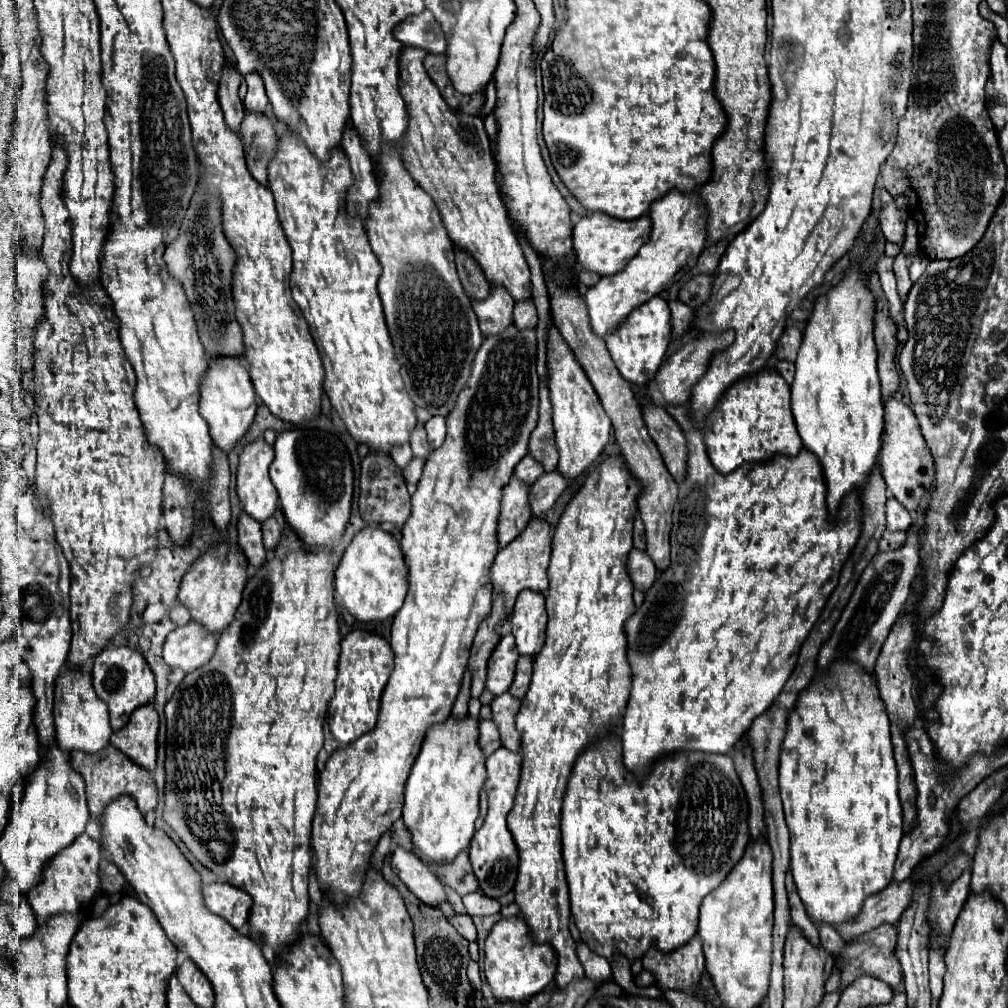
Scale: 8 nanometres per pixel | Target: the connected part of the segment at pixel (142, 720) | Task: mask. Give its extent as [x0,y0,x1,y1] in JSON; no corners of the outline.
[112,704,158,770]

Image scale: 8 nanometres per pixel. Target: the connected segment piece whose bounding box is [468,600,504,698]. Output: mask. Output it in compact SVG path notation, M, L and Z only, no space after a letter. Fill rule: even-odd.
M494 600L490 616L478 628L478 634L476 634L474 644L472 644L470 660L468 660L468 670L472 672L472 688L470 688L472 698L478 698L484 690L486 664L488 664L488 658L490 658L494 646L500 640L500 636L496 636L496 632L494 632L496 624L500 624L500 620L504 620L504 602Z

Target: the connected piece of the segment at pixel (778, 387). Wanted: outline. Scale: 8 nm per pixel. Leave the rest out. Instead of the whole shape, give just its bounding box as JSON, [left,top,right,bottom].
[704,368,802,474]

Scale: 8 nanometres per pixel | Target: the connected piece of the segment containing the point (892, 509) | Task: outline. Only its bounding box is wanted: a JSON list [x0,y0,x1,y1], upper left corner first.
[886,498,912,530]

